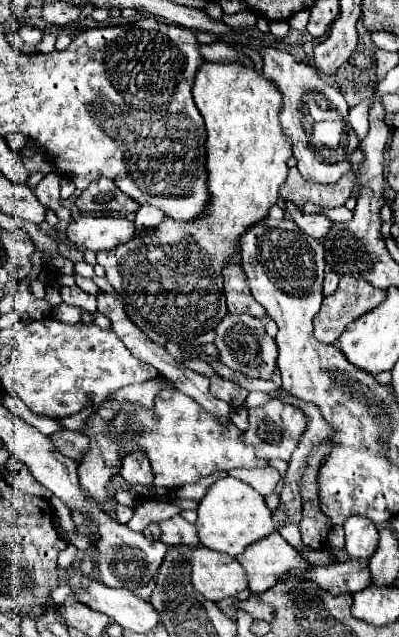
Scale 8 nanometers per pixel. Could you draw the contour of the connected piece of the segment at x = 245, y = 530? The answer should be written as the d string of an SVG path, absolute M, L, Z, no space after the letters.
M222 477L210 485L198 505L196 531L200 543L208 549L222 551L232 557L242 553L250 543L278 531L278 527L280 525L274 519L274 511L266 505L266 499L254 487L234 477Z

